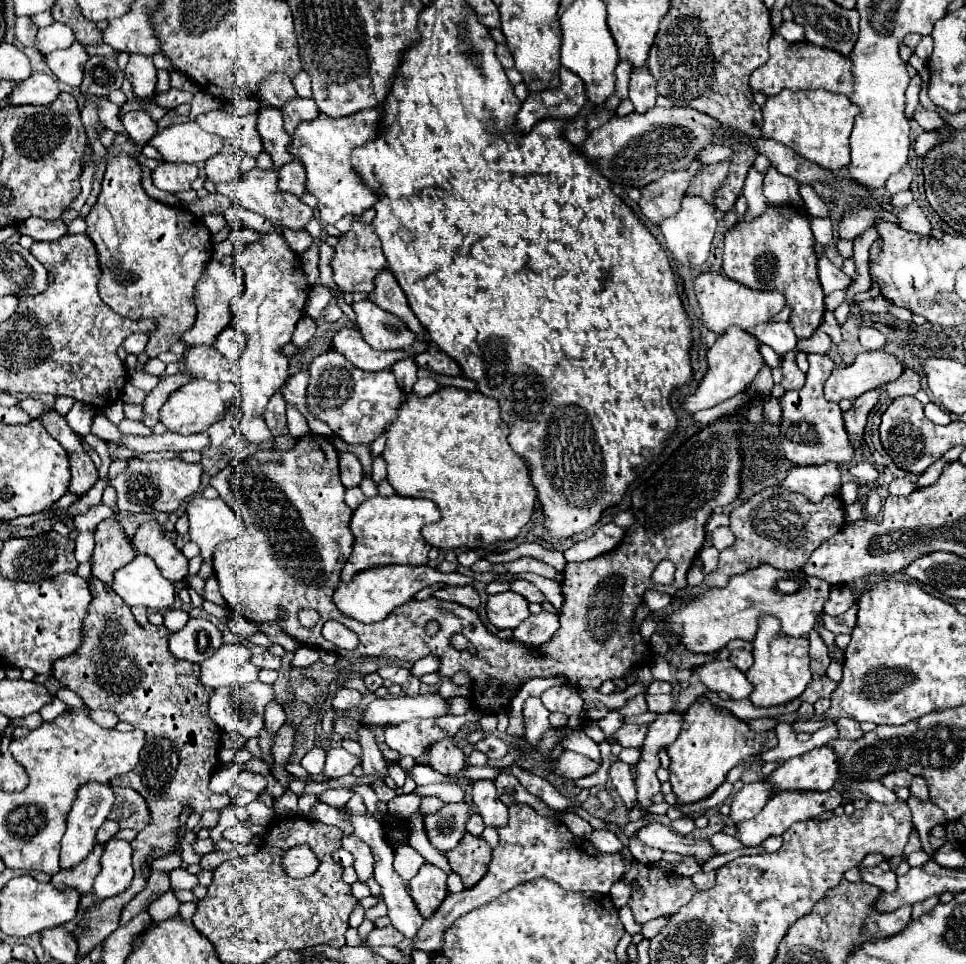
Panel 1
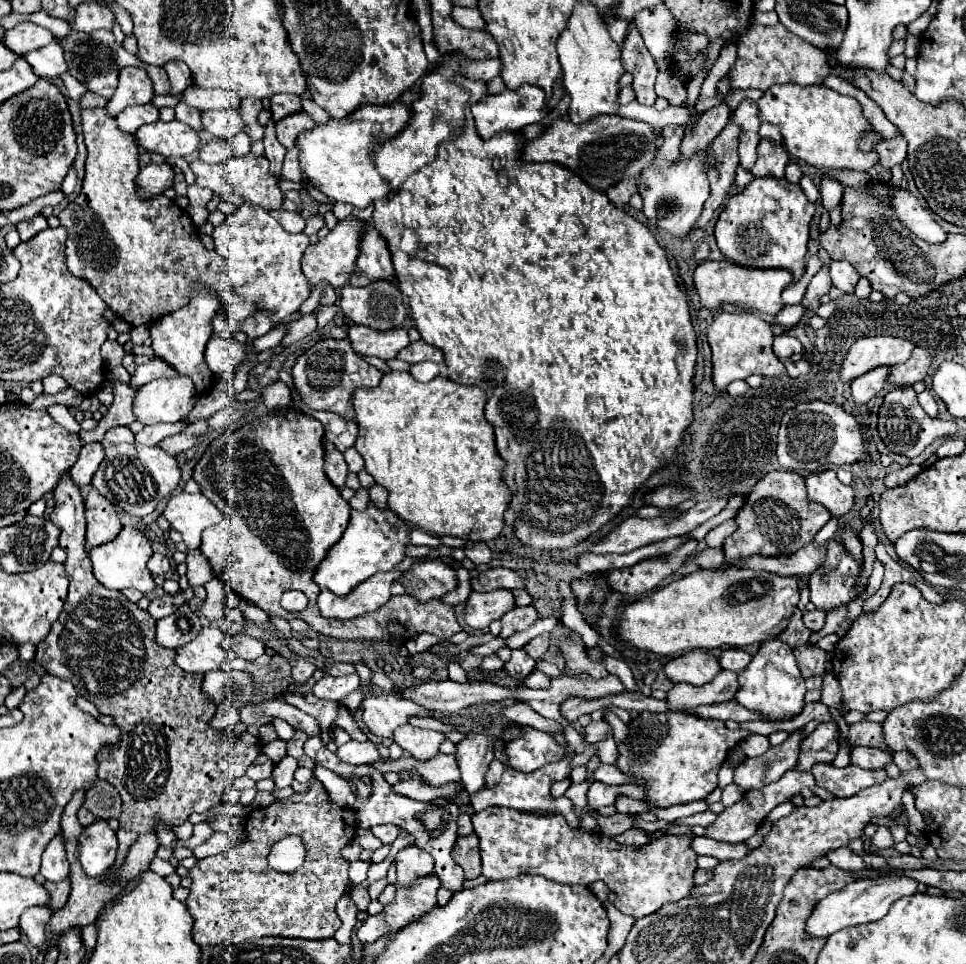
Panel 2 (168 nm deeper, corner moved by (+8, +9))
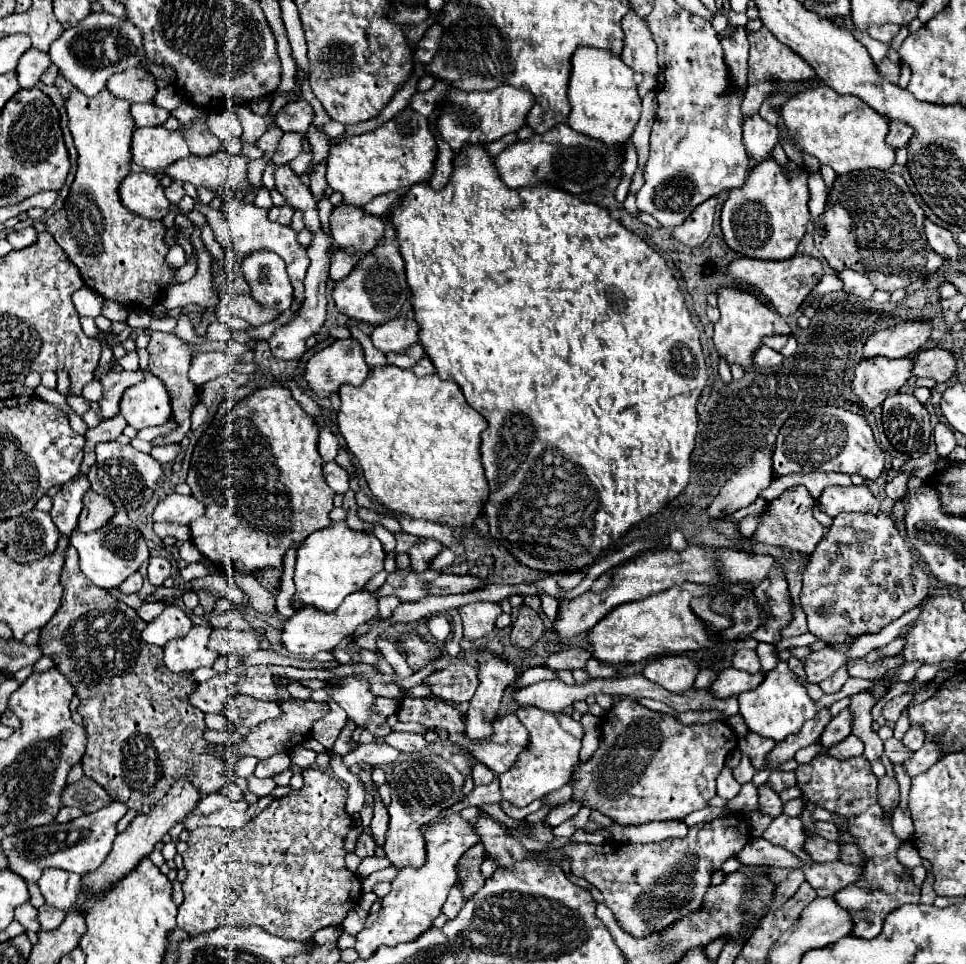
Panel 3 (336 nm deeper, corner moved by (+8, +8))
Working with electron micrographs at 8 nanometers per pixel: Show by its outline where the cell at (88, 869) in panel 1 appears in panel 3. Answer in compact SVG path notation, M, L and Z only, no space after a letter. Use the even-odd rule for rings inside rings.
M45 904L45 906L39 908L39 916L37 916L37 920L39 920L39 924L41 924L39 930L41 930L41 932L51 932L51 930L59 928L59 924L61 924L63 918L65 918L63 912L57 912L55 908L49 908L49 906Z

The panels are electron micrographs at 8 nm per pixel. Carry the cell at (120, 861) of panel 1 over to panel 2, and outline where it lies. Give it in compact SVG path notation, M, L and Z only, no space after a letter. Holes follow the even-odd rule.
M99 819L91 823L81 833L81 849L79 861L89 877L101 877L107 869L113 867L117 855L117 837L115 831L109 829L107 821Z

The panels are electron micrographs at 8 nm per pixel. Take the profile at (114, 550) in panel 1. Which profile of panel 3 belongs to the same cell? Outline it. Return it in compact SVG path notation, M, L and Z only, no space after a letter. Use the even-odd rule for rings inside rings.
M87 490L83 496L83 510L79 516L79 530L81 532L93 532L95 528L101 528L101 524L105 524L105 520L109 520L109 516L113 516L115 508L109 502L109 498Z

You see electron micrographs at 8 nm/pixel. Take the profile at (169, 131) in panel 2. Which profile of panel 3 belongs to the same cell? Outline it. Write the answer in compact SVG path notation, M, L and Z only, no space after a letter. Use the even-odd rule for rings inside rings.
M135 128L131 138L131 162L147 172L163 170L179 158L189 156L185 138L175 130L155 128Z

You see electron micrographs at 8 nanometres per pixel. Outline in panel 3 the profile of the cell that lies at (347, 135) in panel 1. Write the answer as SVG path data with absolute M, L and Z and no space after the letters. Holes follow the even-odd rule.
M411 108L403 110L403 122L389 120L373 132L345 138L341 144L331 146L327 156L327 184L331 190L341 192L343 200L353 206L365 206L375 196L393 192L403 186L429 182L435 172L437 144L429 130L429 120Z

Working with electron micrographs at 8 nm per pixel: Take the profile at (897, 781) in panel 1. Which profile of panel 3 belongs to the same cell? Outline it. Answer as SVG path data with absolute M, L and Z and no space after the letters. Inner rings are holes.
M847 736L845 740L833 744L831 748L825 750L829 756L835 756L835 758L851 758L851 756L857 756L857 754L863 754L863 742L857 738L857 736Z

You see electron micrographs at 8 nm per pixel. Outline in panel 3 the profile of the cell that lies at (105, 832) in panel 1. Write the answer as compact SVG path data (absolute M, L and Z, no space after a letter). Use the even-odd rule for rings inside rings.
M61 806L61 810L59 810L59 814L55 816L55 820L57 822L69 822L69 820L75 820L75 818L79 818L83 812L79 810L79 808L69 808L69 806Z

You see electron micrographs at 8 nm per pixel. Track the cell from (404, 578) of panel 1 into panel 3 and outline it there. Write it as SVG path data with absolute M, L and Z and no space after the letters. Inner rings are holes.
M361 590L349 594L343 604L335 612L309 612L309 608L295 612L295 616L287 618L281 630L281 646L289 650L291 654L317 654L319 650L333 650L343 636L353 634L361 624L369 622L377 616L377 598L373 598L371 592Z

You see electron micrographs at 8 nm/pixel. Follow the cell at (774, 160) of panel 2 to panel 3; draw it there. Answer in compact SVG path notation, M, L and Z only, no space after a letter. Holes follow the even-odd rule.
M759 114L747 116L743 120L743 144L747 154L755 158L755 162L771 158L773 146L779 142L777 126L765 122Z

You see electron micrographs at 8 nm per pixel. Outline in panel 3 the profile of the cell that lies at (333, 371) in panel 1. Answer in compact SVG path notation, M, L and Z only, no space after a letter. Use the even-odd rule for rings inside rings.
M355 338L335 340L307 362L305 380L321 398L333 396L341 384L361 384L369 372L363 348Z

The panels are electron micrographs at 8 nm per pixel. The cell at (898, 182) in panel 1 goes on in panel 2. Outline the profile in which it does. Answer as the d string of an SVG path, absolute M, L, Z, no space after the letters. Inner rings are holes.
M891 139L881 143L881 147L877 147L879 153L879 165L883 169L893 169L895 165L901 165L903 159L907 157L907 141L901 139Z

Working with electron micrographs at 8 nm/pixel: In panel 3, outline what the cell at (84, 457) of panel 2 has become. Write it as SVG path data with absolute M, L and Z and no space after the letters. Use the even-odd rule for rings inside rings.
M77 476L73 480L69 480L69 484L63 486L63 490L59 494L53 496L53 508L51 508L51 518L53 524L57 526L57 530L63 536L69 536L69 532L73 532L77 528L77 518L81 514L81 498L83 494L89 490L89 480L87 476L83 476L81 480L77 480Z

